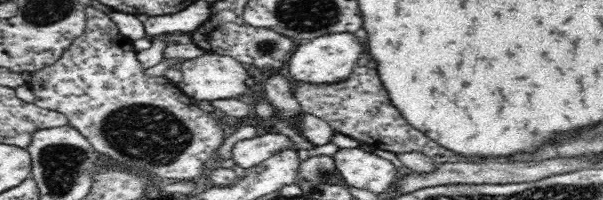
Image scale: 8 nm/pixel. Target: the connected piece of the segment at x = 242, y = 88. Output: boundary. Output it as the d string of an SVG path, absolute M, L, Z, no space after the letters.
M205 52L195 59L183 59L177 68L183 76L181 90L197 102L204 99L210 102L215 101L215 99L239 99L239 97L249 97L253 93L246 84L247 69L240 61L231 56Z

